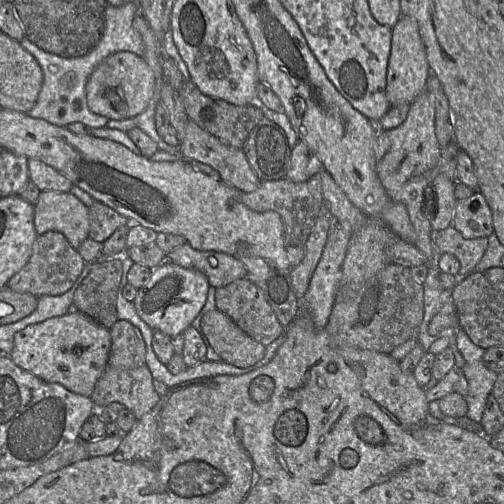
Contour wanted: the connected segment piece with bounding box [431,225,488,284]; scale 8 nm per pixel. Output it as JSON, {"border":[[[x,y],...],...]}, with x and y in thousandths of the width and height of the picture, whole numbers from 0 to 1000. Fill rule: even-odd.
{"border":[[[897,446],[877,456],[857,454],[855,474],[873,502],[893,502],[909,514],[907,563],[940,540],[968,488],[968,472],[925,474]]]}

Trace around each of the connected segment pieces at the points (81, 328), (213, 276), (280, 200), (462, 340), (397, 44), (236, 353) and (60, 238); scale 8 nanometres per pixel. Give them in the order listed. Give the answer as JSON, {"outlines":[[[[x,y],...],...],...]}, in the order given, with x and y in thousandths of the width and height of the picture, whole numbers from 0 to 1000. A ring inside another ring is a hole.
{"outlines":[[[[135,619],[30,661],[20,710],[89,758],[115,760],[141,778],[179,788],[212,726],[218,687],[216,653],[165,621]]],[[[373,482],[329,506],[329,516],[367,534],[403,542],[423,571],[438,571],[490,548],[484,524],[462,506],[393,498]]],[[[633,347],[603,361],[581,361],[567,351],[554,357],[520,359],[502,381],[478,383],[478,399],[510,421],[548,419],[560,437],[569,488],[605,488],[643,405]]],[[[915,651],[907,657],[905,683],[925,716],[917,732],[929,760],[929,780],[923,788],[929,806],[925,825],[952,839],[988,742],[960,724],[962,692],[942,685]]],[[[798,32],[778,54],[776,103],[768,133],[766,190],[774,206],[817,204],[845,173],[855,145],[845,95],[833,69],[827,42],[813,32]]],[[[433,613],[411,619],[401,655],[423,694],[444,718],[468,728],[494,728],[520,714],[528,688],[476,653]]],[[[95,458],[75,466],[56,522],[14,560],[12,567],[36,581],[60,581],[73,589],[119,587],[141,573],[169,522],[157,498],[141,488],[125,464]]]]}

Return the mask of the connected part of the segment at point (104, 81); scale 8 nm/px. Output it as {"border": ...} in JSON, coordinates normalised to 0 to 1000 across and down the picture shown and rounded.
{"border":[[[236,101],[210,113],[171,169],[177,216],[216,238],[266,234],[294,212],[308,185],[308,149],[292,123],[264,103]]]}

